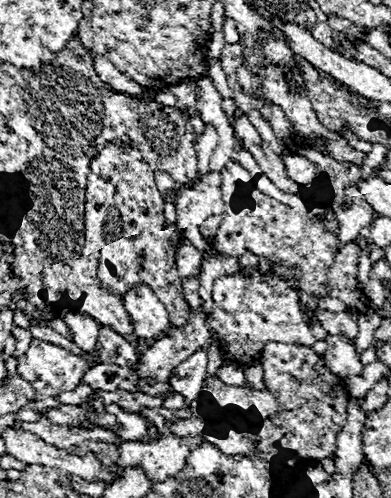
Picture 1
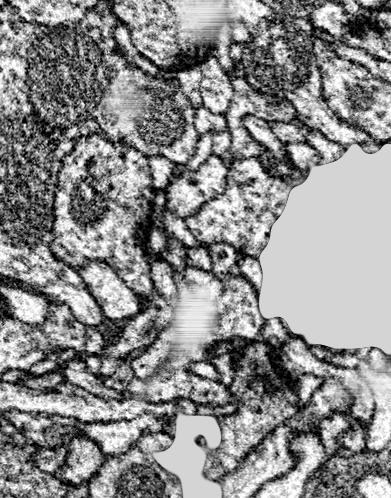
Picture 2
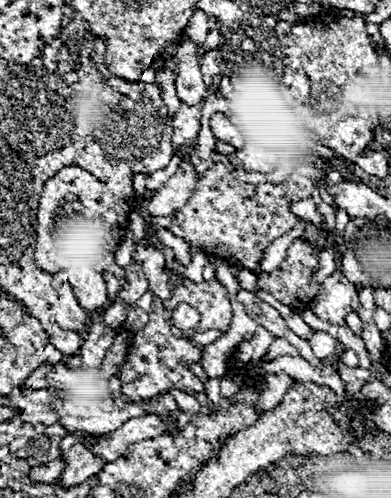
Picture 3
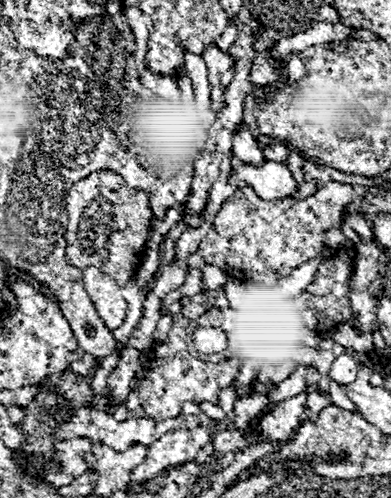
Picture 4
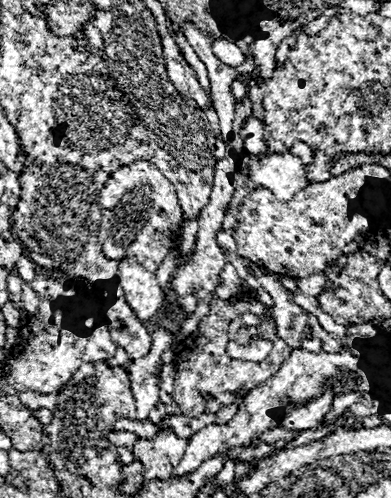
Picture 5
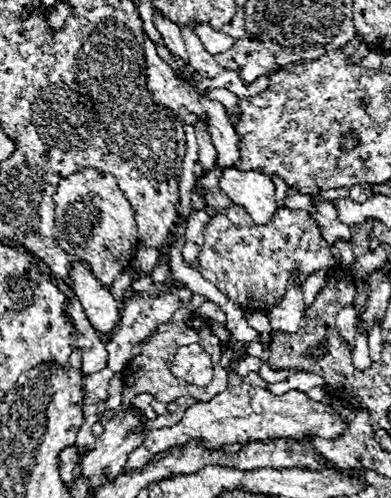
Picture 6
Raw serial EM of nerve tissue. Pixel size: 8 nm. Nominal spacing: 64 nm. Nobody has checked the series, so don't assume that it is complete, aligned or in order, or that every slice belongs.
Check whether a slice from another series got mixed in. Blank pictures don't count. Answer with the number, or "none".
none

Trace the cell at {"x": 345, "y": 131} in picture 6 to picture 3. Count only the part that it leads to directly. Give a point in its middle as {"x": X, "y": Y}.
{"x": 330, "y": 77}

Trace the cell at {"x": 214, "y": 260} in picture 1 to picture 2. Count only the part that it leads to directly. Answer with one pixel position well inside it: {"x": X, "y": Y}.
{"x": 198, "y": 257}

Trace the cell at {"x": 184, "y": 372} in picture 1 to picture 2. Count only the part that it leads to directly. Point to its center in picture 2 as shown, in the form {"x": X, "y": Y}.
{"x": 144, "y": 365}

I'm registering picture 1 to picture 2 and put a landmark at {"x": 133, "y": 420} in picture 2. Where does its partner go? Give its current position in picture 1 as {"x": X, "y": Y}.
{"x": 183, "y": 436}

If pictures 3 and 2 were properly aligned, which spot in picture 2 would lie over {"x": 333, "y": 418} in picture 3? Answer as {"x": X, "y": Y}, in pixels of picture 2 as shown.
{"x": 359, "y": 418}

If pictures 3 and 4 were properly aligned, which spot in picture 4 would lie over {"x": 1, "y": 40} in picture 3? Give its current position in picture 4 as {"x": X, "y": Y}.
{"x": 34, "y": 39}

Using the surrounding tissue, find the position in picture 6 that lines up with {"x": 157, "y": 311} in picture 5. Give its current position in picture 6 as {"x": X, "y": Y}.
{"x": 113, "y": 329}

